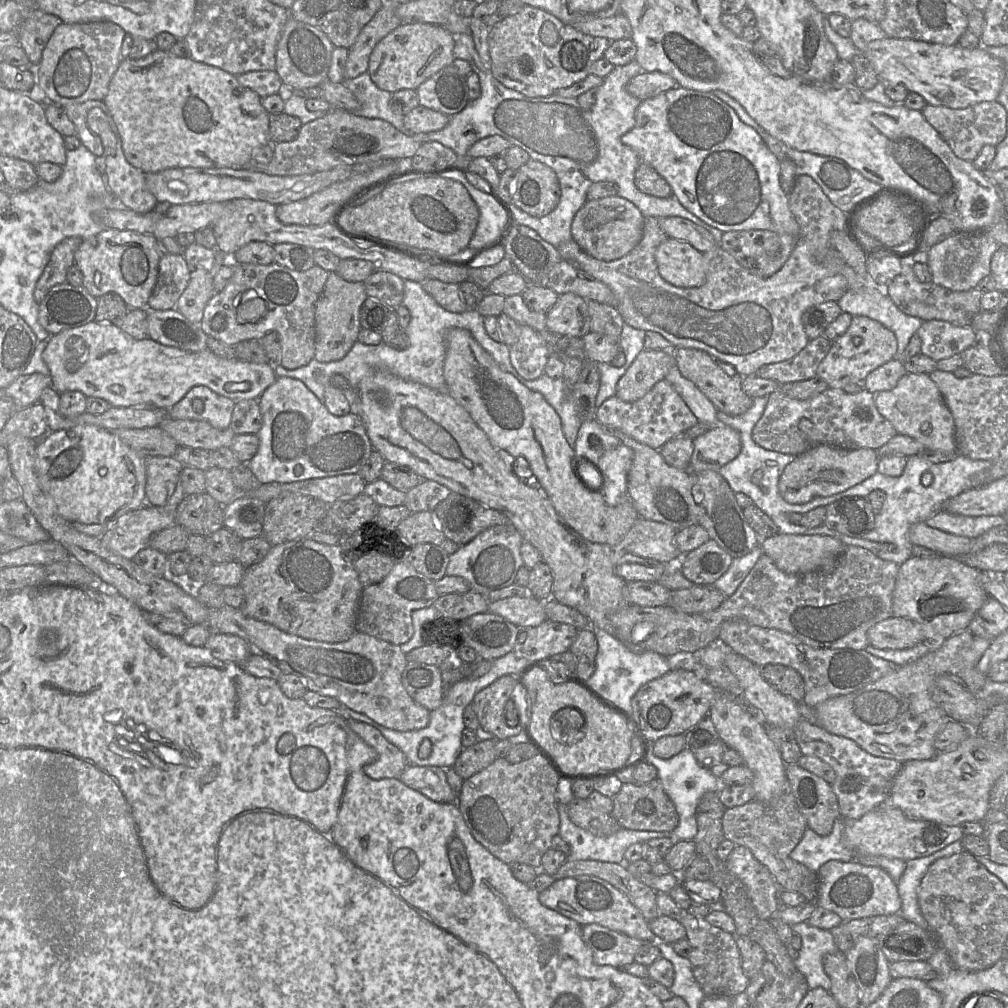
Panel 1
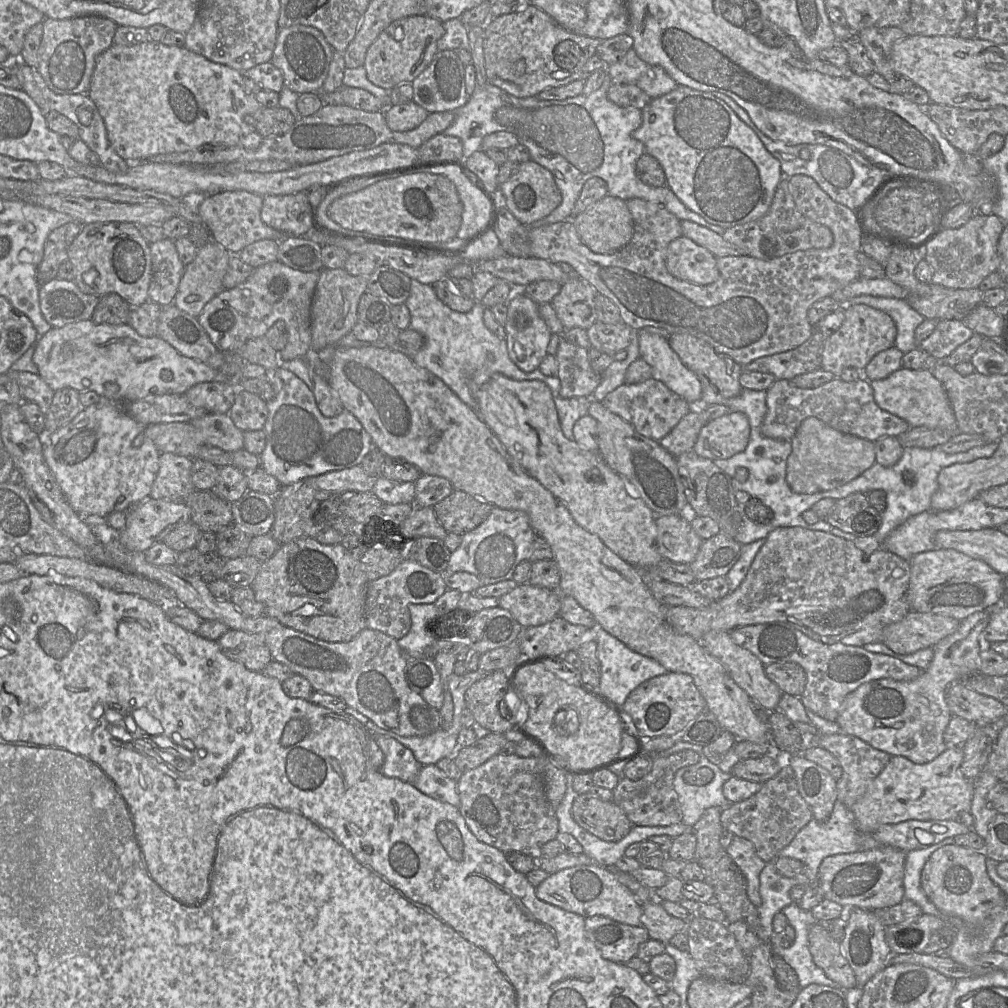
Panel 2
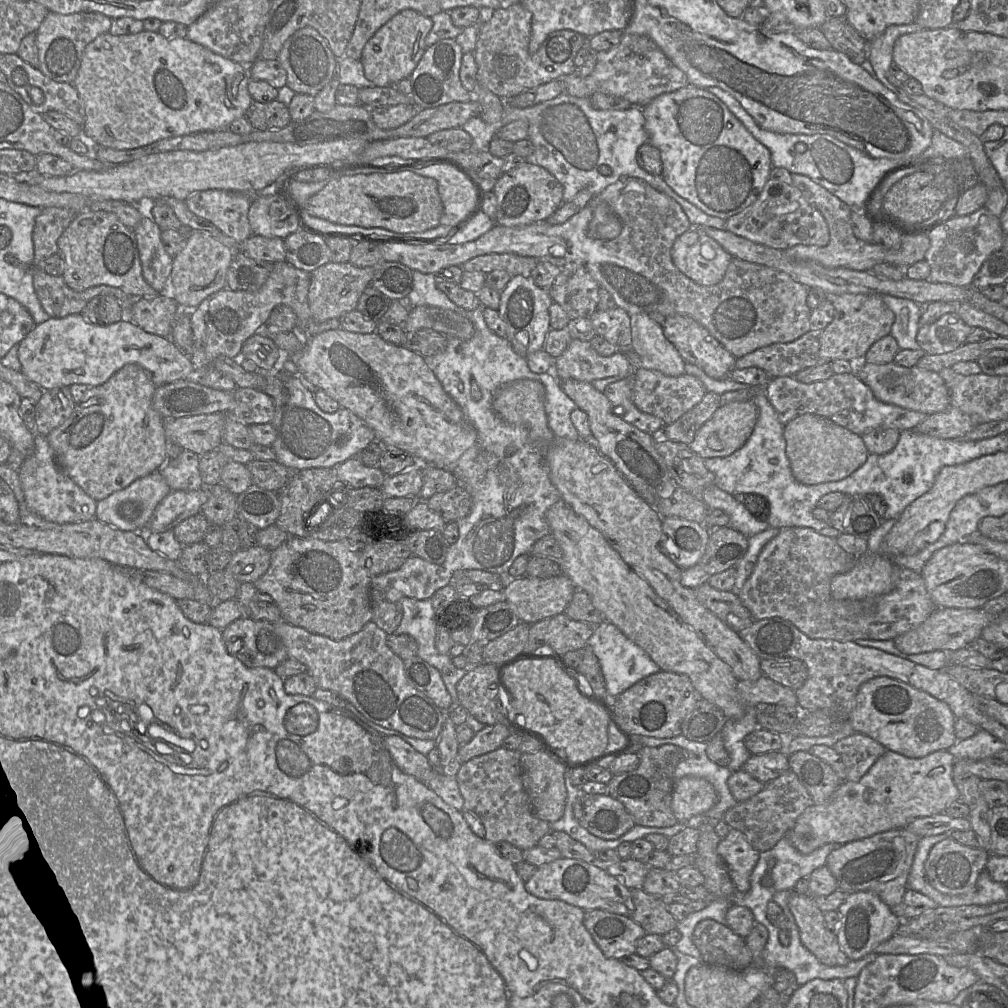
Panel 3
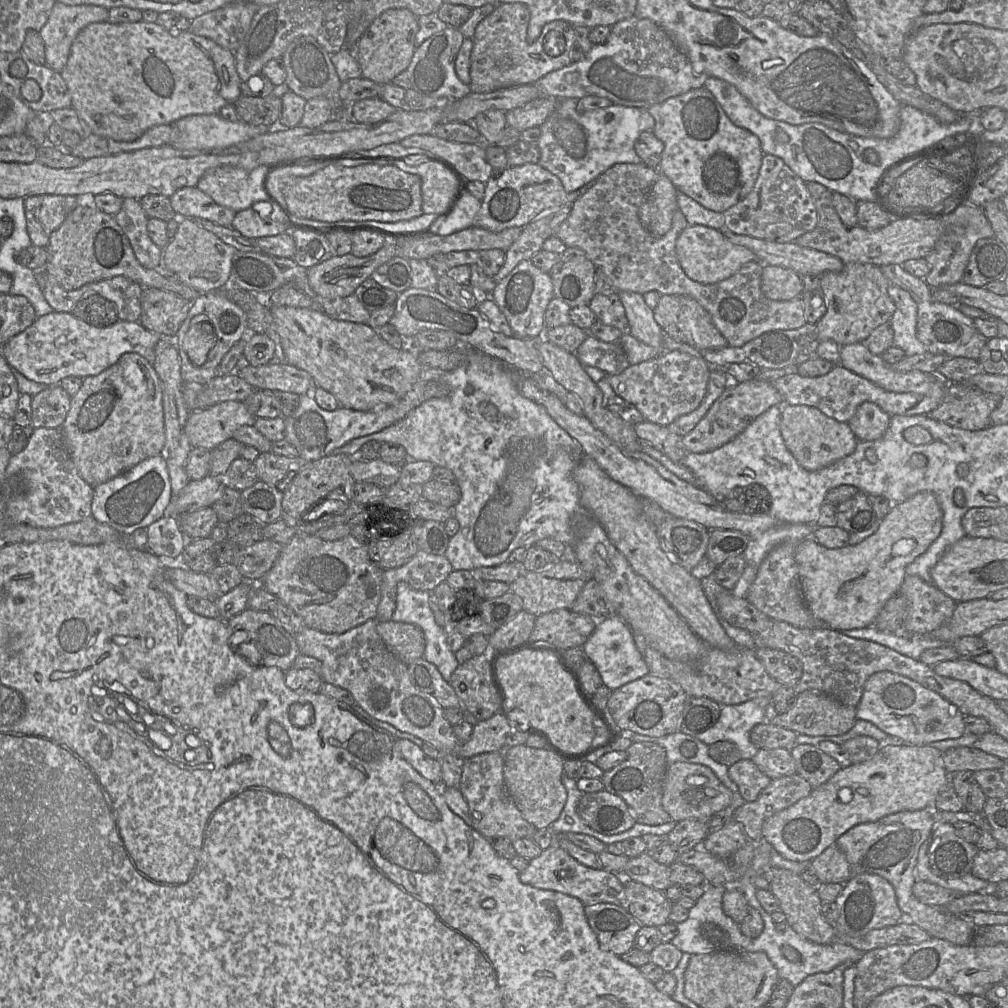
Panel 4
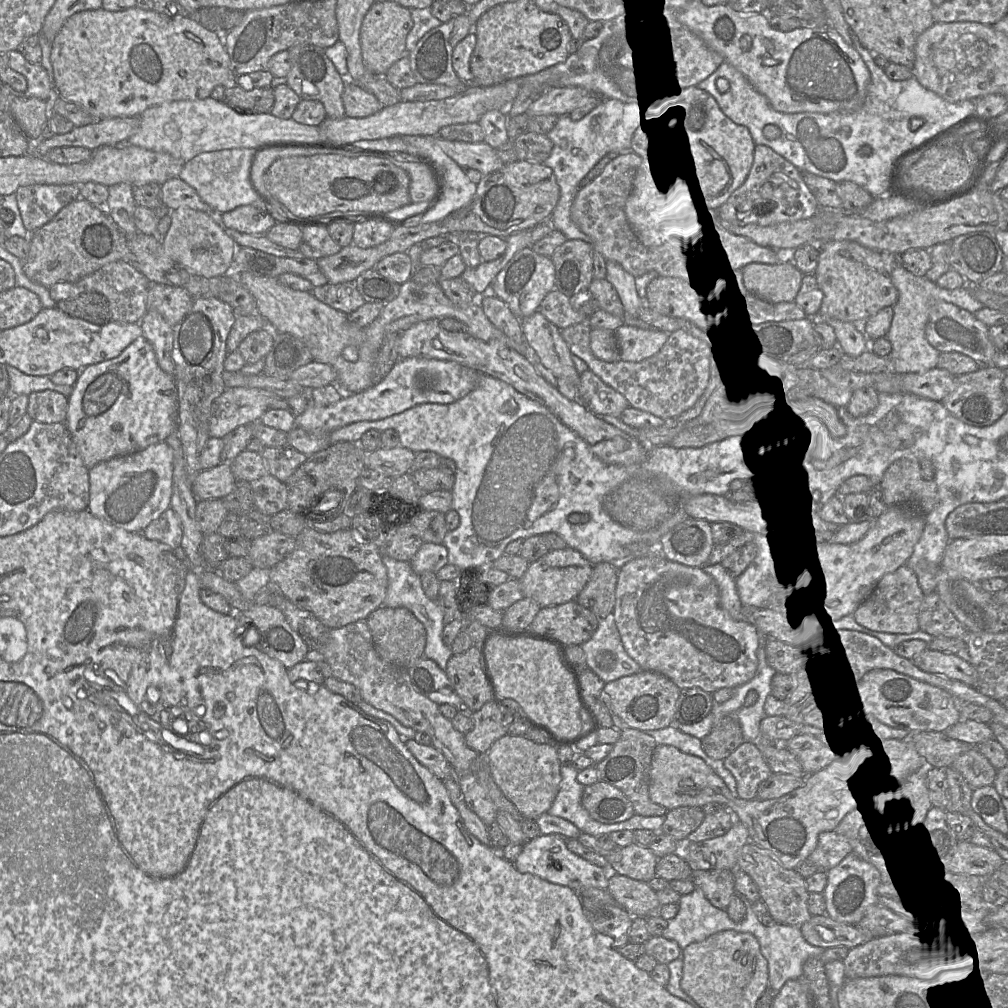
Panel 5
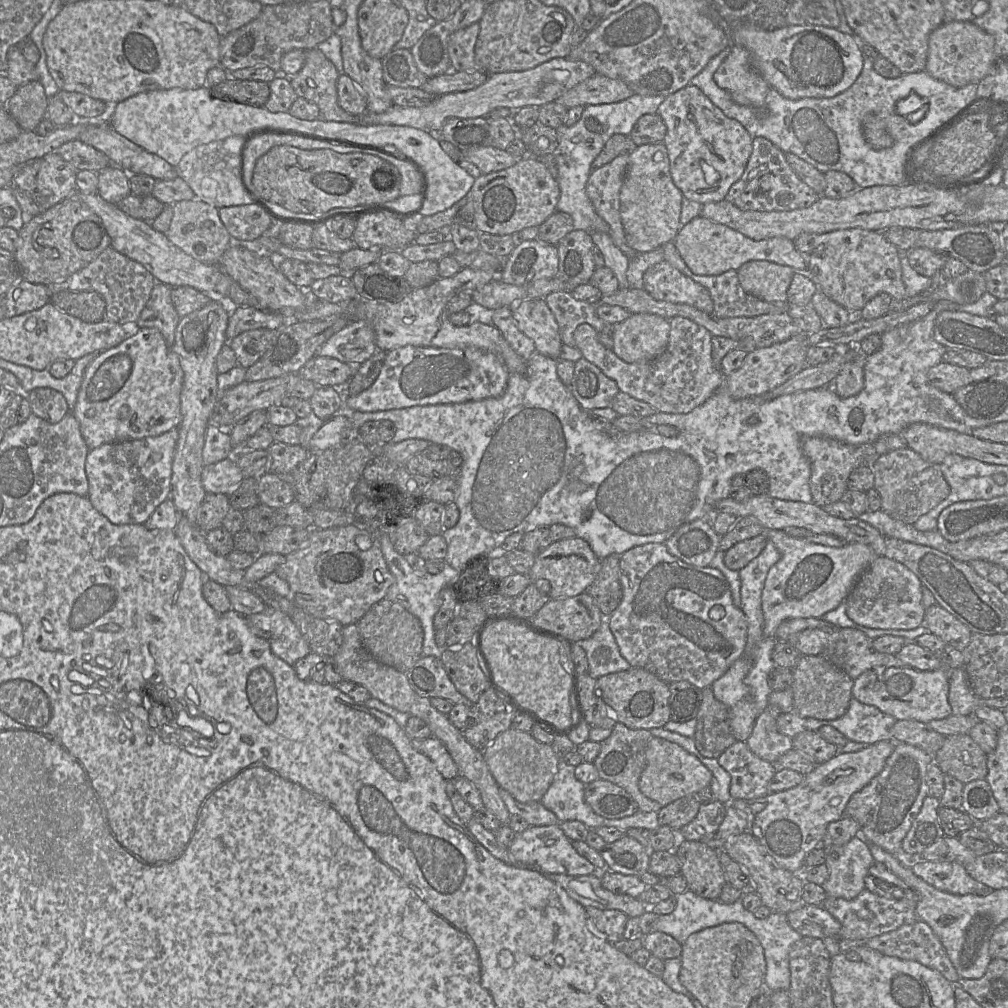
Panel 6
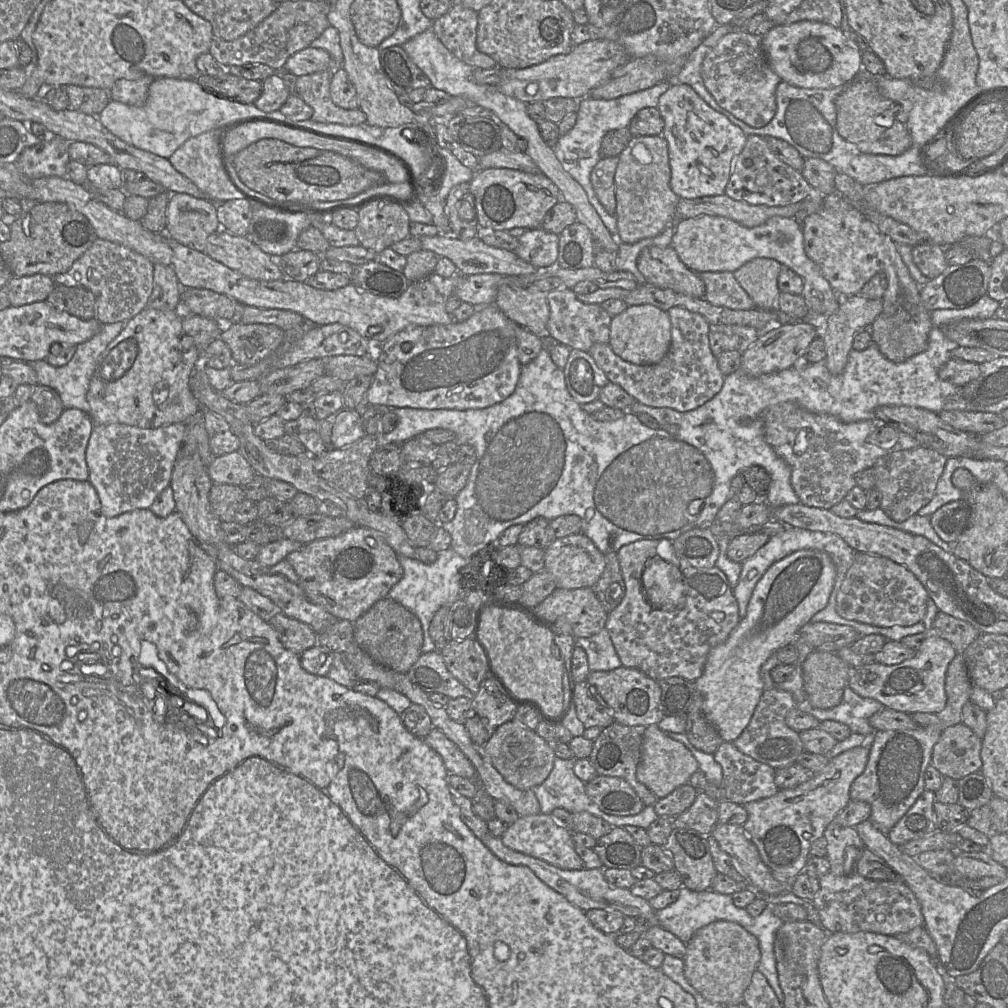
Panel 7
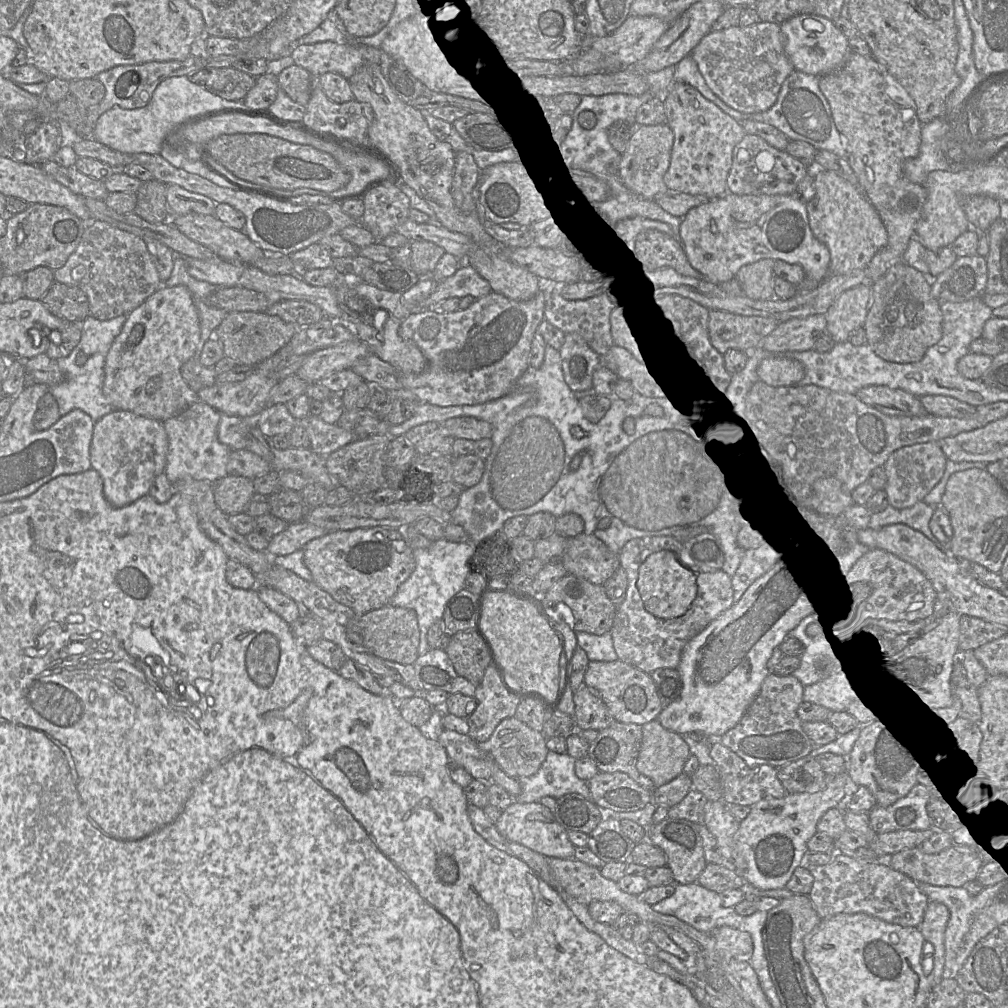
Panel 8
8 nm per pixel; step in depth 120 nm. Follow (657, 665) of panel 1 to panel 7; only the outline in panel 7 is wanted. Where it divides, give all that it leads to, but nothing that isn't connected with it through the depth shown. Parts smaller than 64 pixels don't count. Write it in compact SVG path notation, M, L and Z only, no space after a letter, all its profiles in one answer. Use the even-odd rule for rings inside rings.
M606 628L591 637L575 639L576 646L582 647L587 654L590 671L608 671L622 666Z

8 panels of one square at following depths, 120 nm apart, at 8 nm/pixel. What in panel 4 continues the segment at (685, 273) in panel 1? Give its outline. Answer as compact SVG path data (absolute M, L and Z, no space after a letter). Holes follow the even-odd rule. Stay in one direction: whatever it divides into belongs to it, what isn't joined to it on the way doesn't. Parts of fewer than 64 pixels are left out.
M688 225L676 240L676 254L686 275L703 284L720 282L738 271L750 261L758 261L748 248L732 243L723 230L704 225Z

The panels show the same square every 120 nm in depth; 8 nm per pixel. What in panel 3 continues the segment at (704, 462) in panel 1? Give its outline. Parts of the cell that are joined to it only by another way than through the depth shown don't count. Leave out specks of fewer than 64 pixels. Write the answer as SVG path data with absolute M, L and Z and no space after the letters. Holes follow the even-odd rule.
M752 400L720 405L712 417L697 431L689 446L703 459L729 456L747 442L757 419L758 408Z

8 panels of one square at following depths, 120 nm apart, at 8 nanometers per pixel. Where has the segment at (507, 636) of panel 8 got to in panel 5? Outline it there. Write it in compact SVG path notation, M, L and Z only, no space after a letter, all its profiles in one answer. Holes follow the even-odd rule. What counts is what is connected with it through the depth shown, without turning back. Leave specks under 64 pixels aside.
M493 637L485 649L488 673L497 698L510 698L521 707L523 718L531 724L544 725L561 741L575 741L583 732L582 706L572 674L561 663L556 647L527 638Z

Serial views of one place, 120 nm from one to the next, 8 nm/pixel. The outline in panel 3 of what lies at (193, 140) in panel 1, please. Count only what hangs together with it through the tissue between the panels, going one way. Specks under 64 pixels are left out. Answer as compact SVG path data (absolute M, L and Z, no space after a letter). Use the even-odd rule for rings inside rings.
M146 30L136 34L118 36L112 35L110 32L104 33L96 37L86 46L83 52L80 68L73 82L85 109L85 122L83 125L82 136L89 140L92 144L96 144L98 146L113 148L116 150L130 150L149 145L161 139L198 132L229 129L230 124L234 120L245 117L247 109L253 102L253 99L248 91L248 83L250 80L249 66L243 66L240 63L225 58L200 44L187 39L187 37L165 38L159 32Z

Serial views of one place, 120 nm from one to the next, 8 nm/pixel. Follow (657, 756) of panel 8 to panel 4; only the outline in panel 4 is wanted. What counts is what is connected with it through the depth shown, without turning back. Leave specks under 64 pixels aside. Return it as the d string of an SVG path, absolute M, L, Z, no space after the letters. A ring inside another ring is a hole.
M675 762L668 766L663 781L662 806L672 821L686 819L708 820L725 809L732 801L732 792L707 766L689 762Z

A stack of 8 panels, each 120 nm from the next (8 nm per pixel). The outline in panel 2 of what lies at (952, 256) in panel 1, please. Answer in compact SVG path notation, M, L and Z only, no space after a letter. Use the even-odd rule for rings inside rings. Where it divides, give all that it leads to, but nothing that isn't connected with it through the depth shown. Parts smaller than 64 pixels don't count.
M976 212L963 226L955 229L943 229L925 247L924 260L932 269L931 283L950 289L978 288L982 280L997 271L999 267L997 245L1003 227L1002 220L995 214Z

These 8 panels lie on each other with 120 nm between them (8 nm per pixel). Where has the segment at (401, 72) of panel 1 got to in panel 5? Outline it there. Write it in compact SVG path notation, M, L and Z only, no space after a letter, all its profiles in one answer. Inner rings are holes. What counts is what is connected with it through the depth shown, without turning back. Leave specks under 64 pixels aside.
M375 1L365 14L360 29L362 58L367 70L384 76L392 64L408 55L406 38L412 27L409 8L393 1Z

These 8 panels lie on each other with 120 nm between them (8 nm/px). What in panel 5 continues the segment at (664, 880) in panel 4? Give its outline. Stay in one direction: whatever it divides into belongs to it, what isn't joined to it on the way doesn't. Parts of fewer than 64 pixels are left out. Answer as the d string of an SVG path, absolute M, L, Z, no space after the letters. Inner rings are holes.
M631 843L608 853L607 869L629 878L648 883L656 876L656 855L648 848Z

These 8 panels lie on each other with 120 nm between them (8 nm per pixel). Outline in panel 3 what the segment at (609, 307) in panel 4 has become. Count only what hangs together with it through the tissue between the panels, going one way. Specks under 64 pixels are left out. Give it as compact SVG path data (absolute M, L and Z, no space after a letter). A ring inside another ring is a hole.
M622 308L597 309L590 317L596 335L603 337L619 350L631 349L630 315Z

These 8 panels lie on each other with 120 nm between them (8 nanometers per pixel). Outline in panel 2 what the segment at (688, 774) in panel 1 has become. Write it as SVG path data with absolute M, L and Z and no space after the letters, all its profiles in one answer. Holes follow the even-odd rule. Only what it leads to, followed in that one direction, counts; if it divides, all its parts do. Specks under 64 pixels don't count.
M677 740L672 747L658 753L644 754L652 760L654 757L668 757L671 754L693 750L699 755L696 764L680 768L674 776L673 788L678 795L678 800L682 809L681 823L693 828L702 813L710 807L725 808L731 803L723 795L723 785L731 778L731 773L724 773L717 765L711 763L703 753L703 747ZM700 768L708 768L713 773L713 779L706 785L690 785L684 781L687 772L696 772Z

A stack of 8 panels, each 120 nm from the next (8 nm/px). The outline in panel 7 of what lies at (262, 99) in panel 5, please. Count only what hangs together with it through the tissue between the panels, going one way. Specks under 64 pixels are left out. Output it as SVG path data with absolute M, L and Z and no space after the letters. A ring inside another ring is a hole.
M229 72L218 76L198 74L195 80L208 92L245 104L254 104L263 90L262 81L246 79Z

